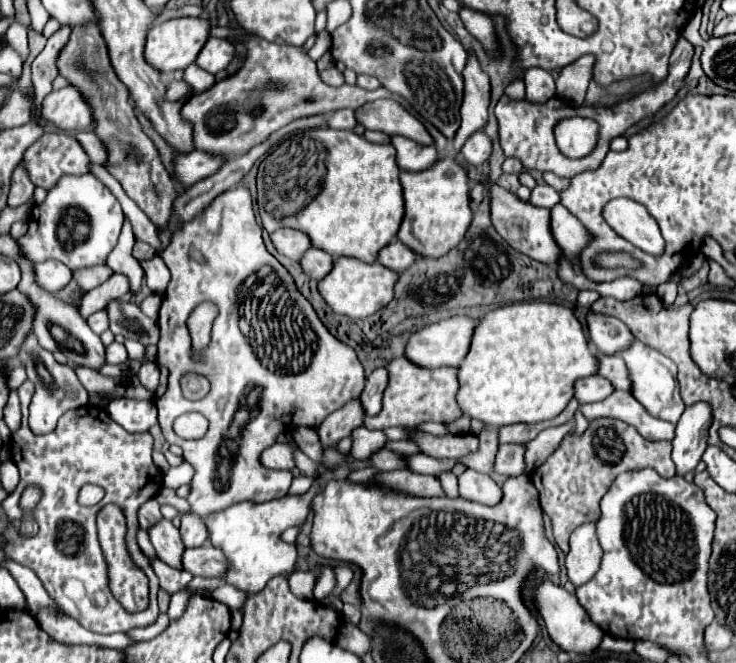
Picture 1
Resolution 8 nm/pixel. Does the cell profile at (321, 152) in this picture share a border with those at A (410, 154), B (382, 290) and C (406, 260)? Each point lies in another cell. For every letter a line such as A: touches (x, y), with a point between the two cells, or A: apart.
A: touches (395, 156)
B: touches (355, 259)
C: touches (383, 248)

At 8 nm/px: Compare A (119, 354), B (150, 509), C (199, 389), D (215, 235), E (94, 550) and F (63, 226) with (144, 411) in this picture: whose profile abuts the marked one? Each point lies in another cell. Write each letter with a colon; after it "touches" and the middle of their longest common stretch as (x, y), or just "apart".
A: apart
B: apart
C: apart
D: touches (157, 411)
E: touches (120, 424)
F: apart

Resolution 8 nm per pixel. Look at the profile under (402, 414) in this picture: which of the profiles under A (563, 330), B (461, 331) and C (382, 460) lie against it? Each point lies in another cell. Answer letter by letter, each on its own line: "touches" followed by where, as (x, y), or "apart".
A: touches (456, 392)
B: touches (427, 368)
C: apart

